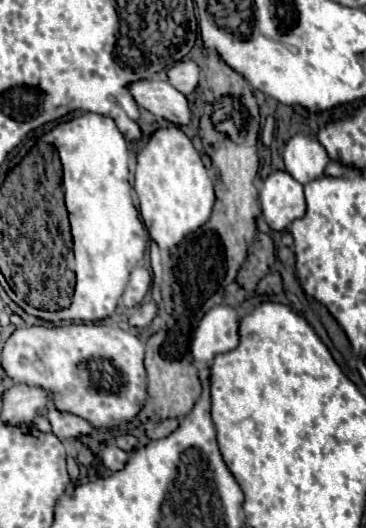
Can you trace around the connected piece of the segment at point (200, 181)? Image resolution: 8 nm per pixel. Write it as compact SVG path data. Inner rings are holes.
M158 128L150 134L144 148L136 156L134 170L134 190L140 202L142 220L160 248L178 246L184 236L200 228L214 206L214 177L204 168L200 154L192 146L190 138L178 128Z

